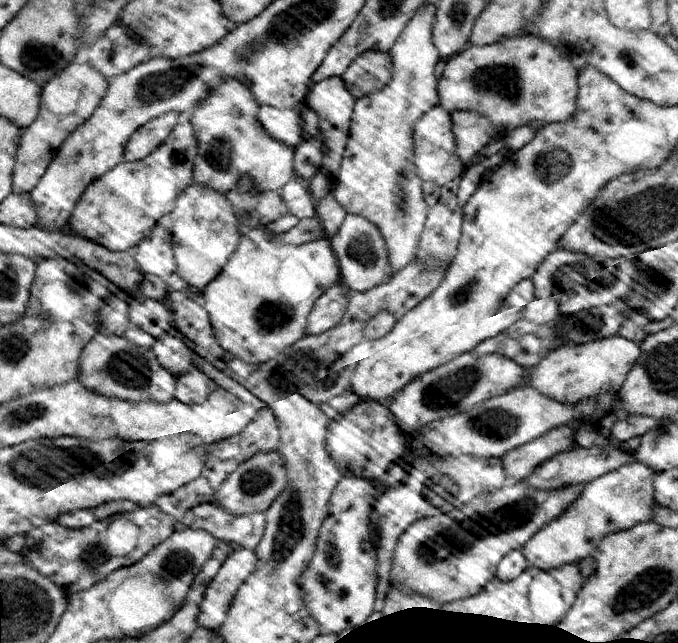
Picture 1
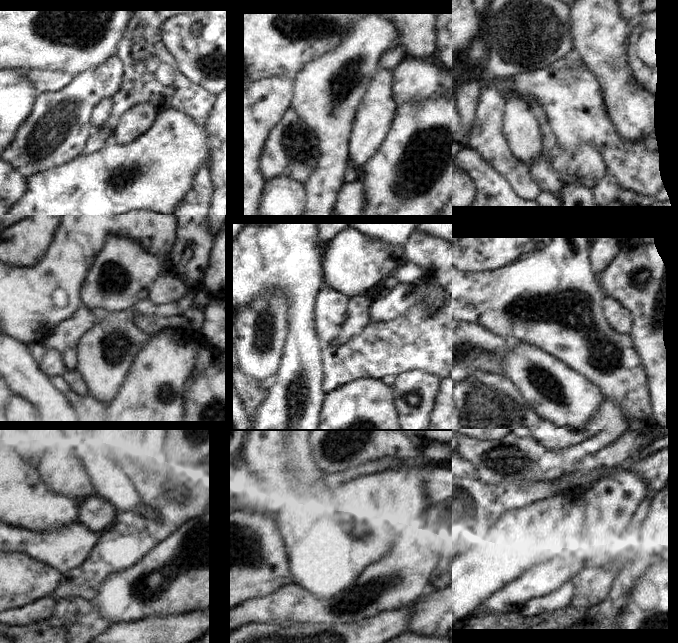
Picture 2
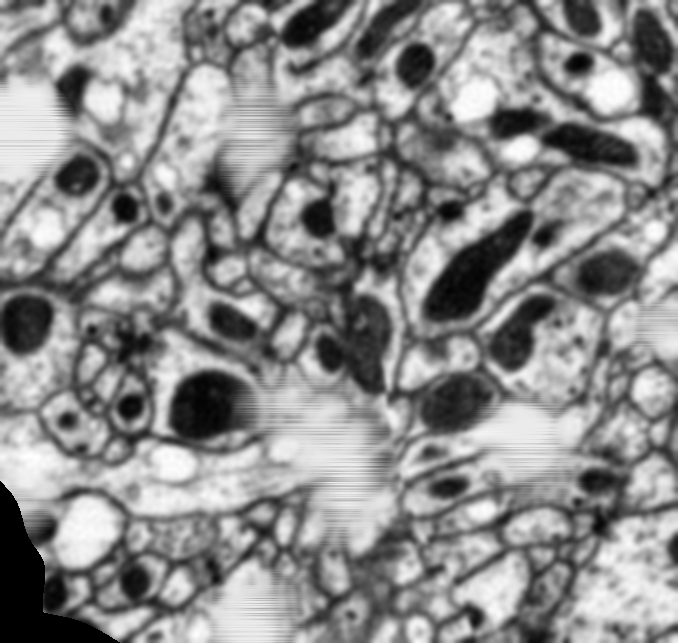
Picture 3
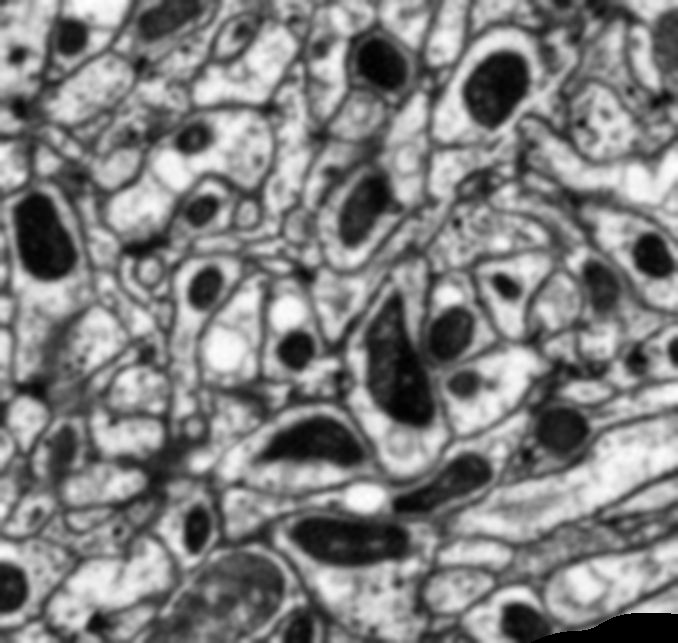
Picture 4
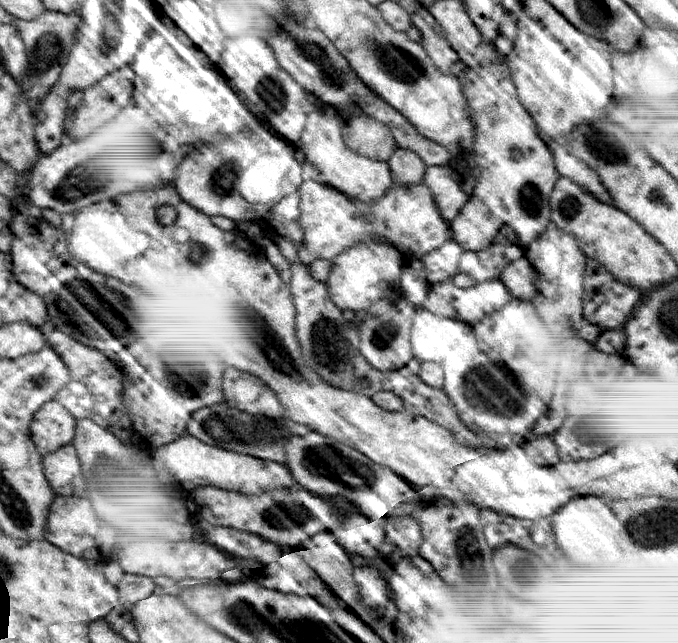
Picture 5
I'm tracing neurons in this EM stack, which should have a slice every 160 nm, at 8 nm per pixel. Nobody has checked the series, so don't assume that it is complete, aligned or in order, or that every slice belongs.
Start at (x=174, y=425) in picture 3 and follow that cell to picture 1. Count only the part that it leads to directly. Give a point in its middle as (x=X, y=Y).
(x=259, y=306)

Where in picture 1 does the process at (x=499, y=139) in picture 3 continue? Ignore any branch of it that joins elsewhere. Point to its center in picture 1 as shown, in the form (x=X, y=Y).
(x=642, y=63)

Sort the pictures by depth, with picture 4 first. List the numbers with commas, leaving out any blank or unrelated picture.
4, 2, 1, 5, 3

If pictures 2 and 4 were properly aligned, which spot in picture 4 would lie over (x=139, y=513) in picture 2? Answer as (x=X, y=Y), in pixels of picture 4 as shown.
(x=217, y=423)

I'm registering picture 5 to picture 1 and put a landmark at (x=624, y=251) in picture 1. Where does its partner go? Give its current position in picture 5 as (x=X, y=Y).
(x=128, y=346)

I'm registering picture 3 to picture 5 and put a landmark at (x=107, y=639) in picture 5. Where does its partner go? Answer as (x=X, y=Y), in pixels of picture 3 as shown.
(x=563, y=592)

